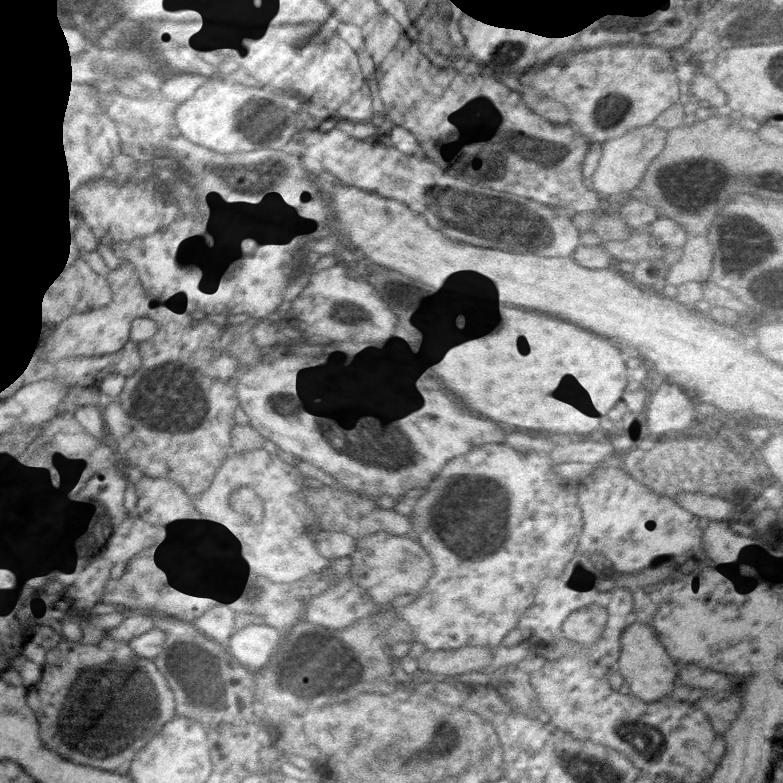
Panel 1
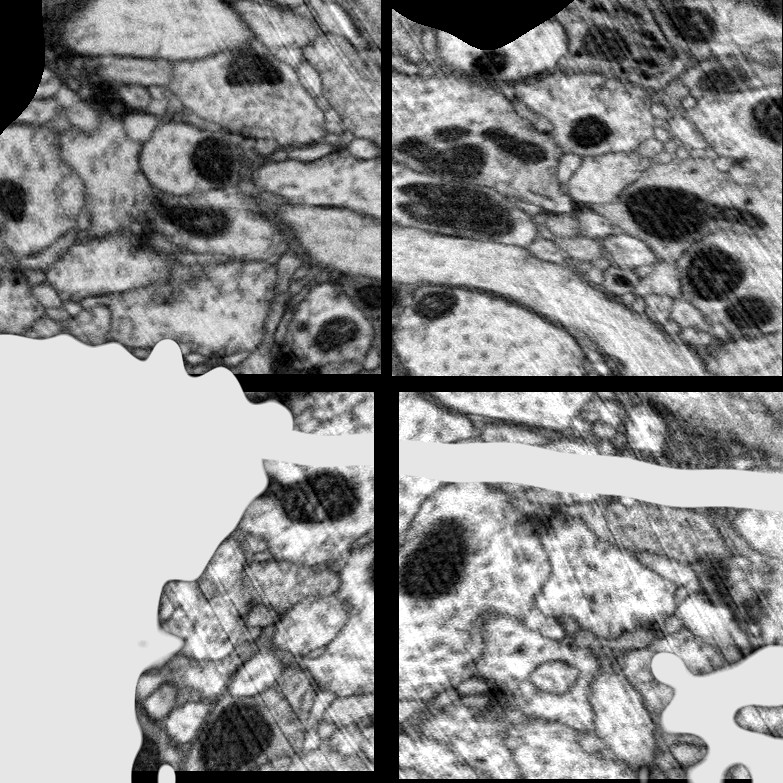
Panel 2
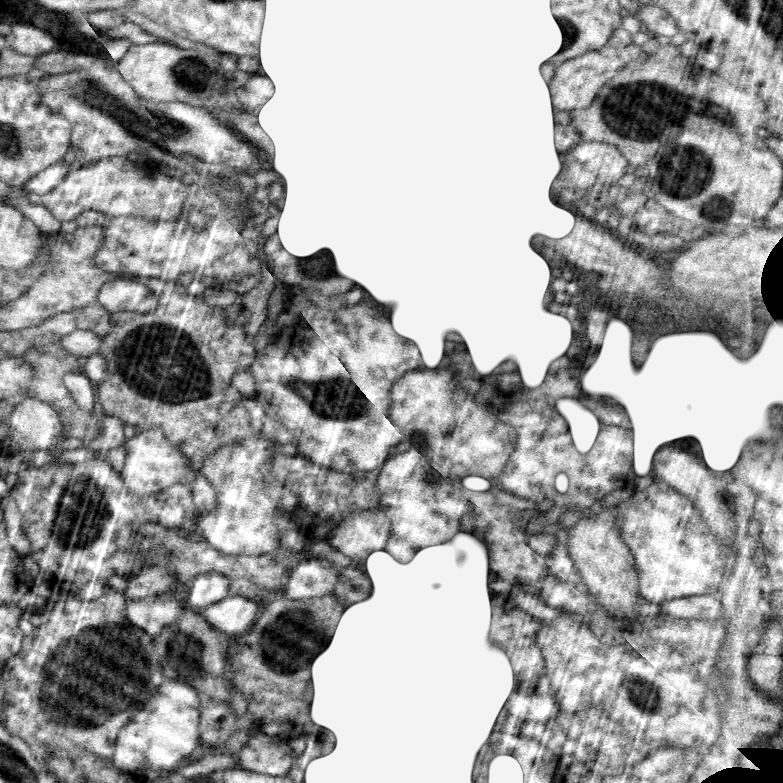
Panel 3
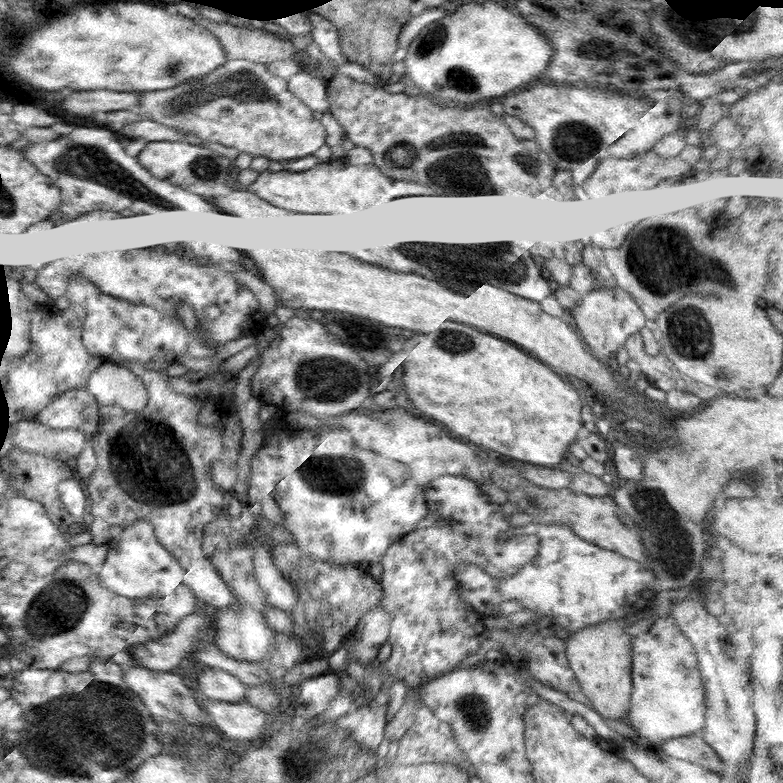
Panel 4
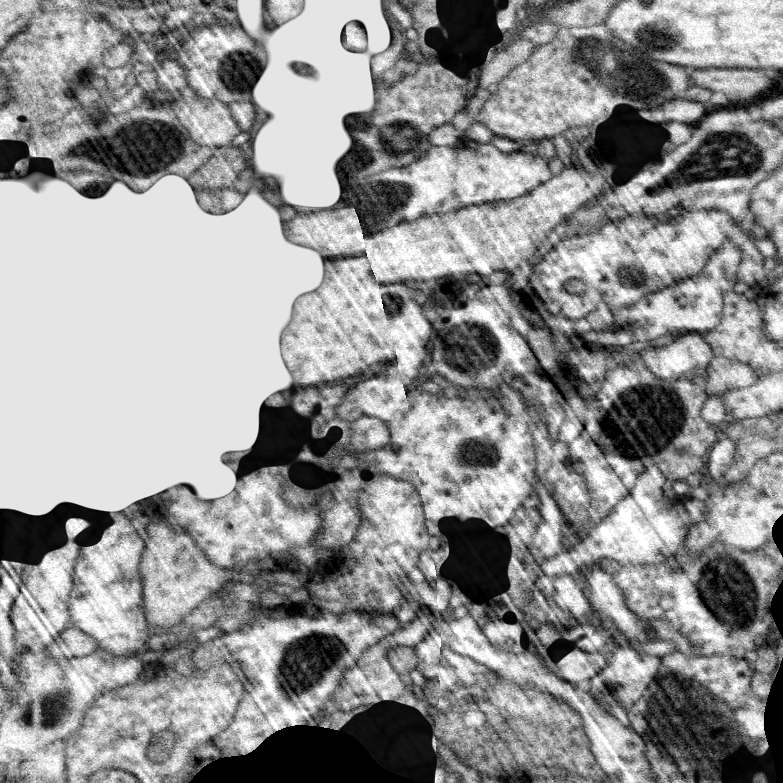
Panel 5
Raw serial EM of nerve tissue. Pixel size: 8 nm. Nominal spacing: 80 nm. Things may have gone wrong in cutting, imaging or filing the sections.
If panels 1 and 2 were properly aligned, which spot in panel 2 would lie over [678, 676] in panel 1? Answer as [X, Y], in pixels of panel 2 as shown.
[663, 748]

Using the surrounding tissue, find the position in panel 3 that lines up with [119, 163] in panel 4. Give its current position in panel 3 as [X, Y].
[123, 94]

